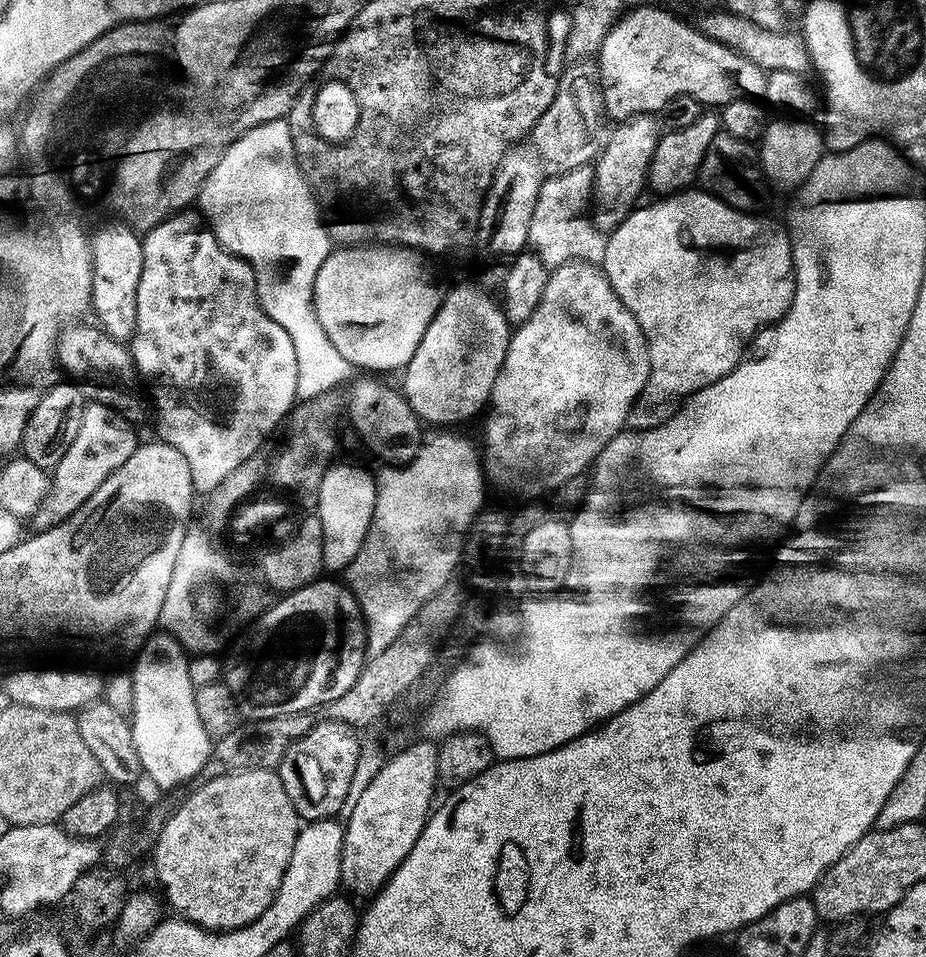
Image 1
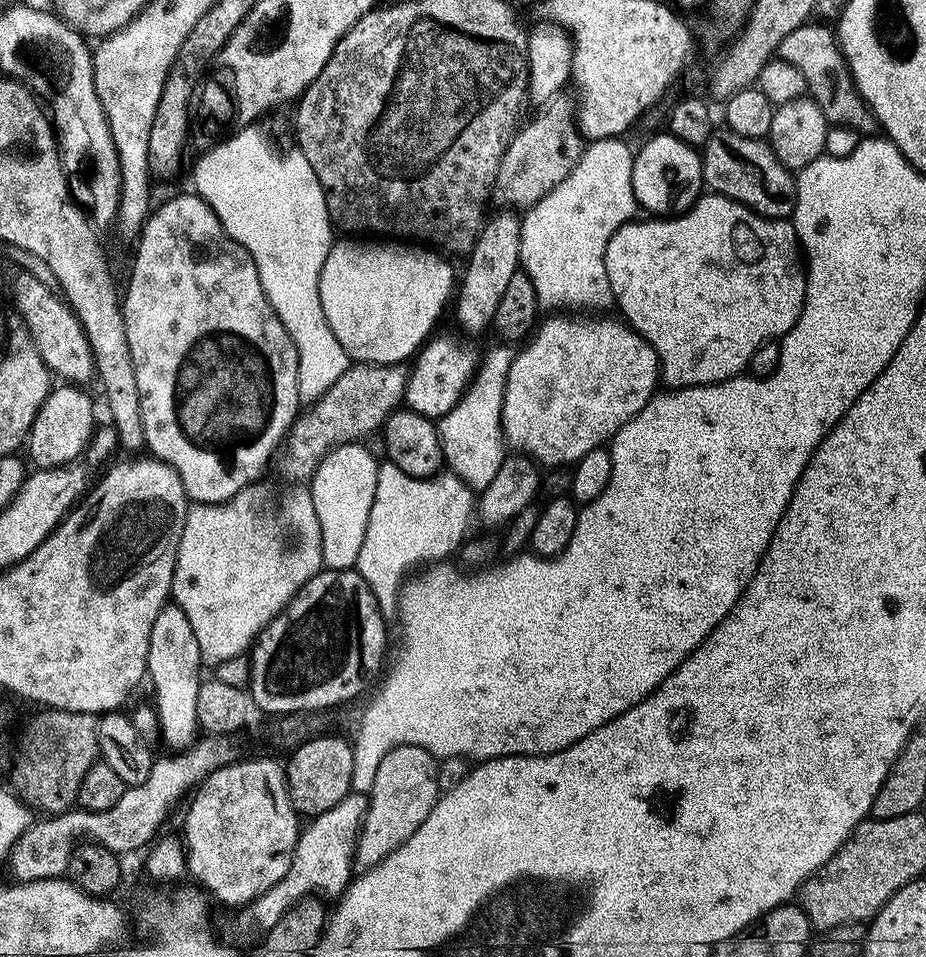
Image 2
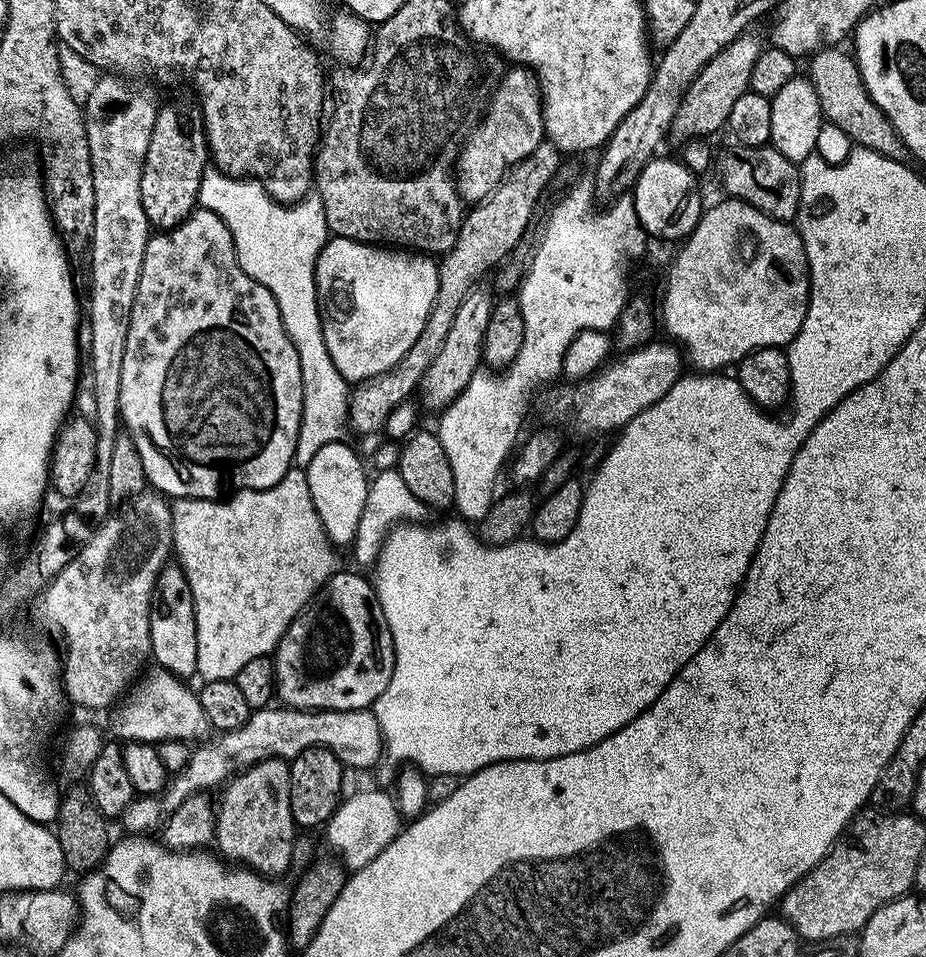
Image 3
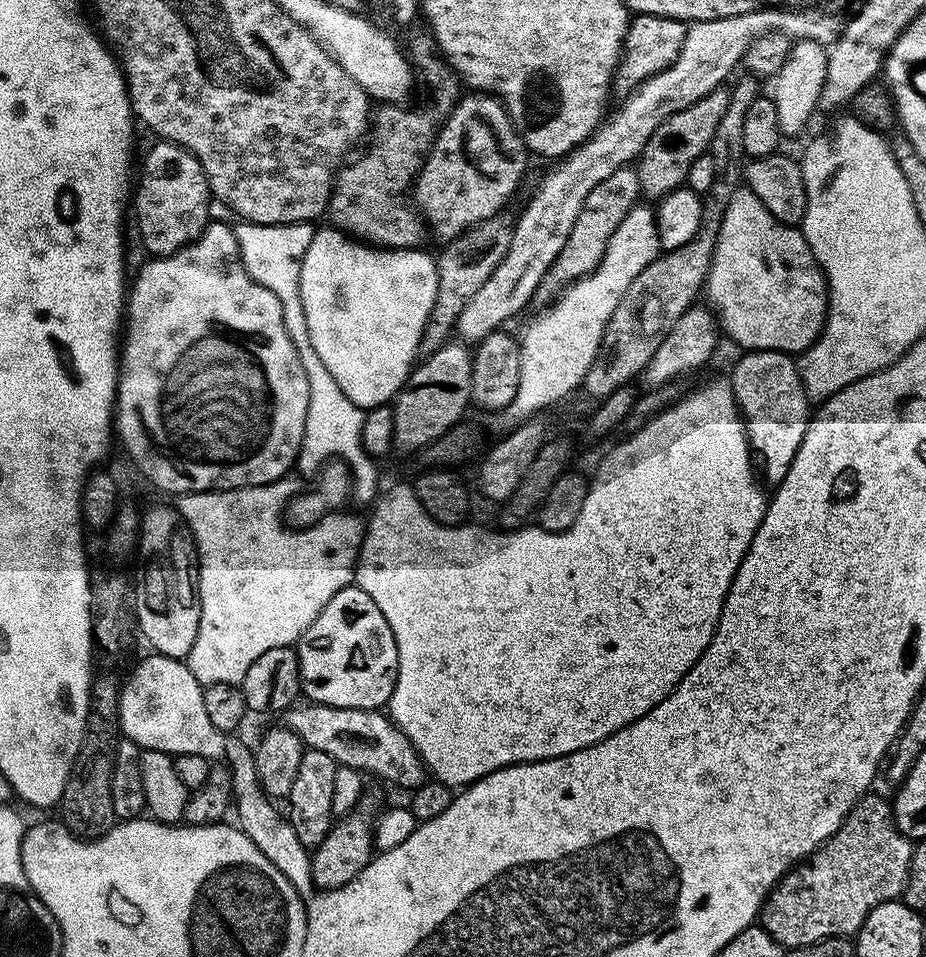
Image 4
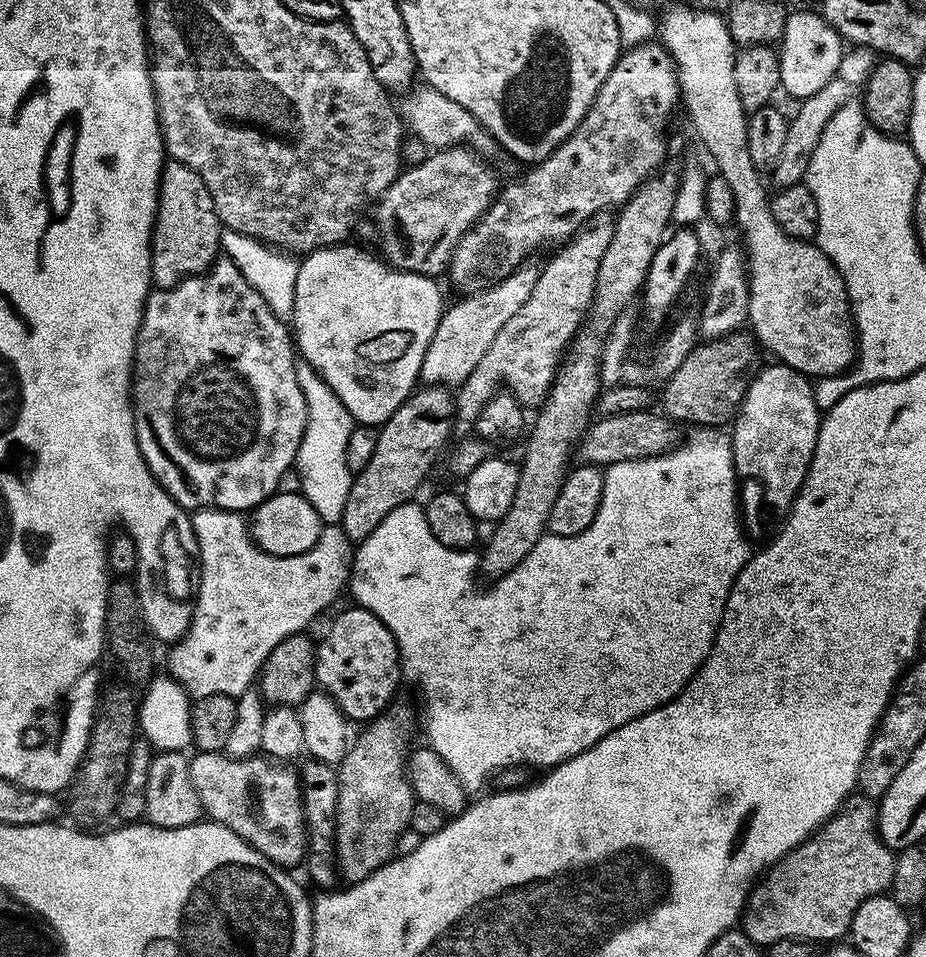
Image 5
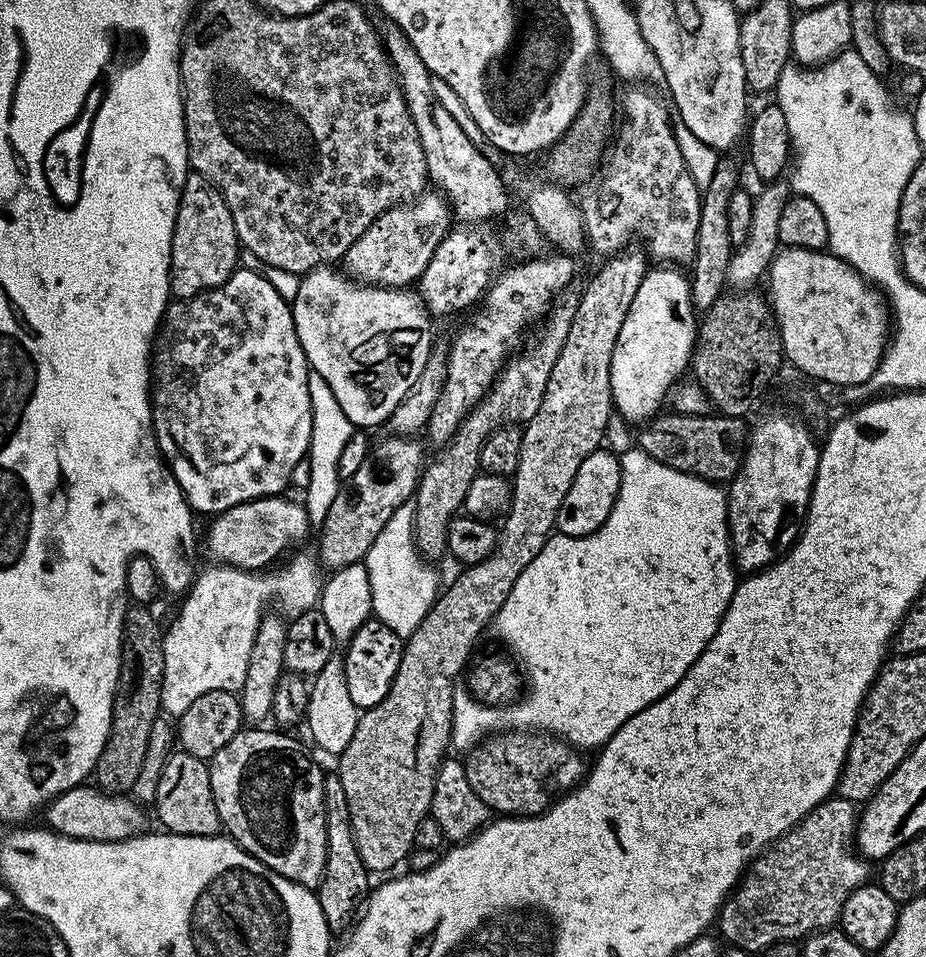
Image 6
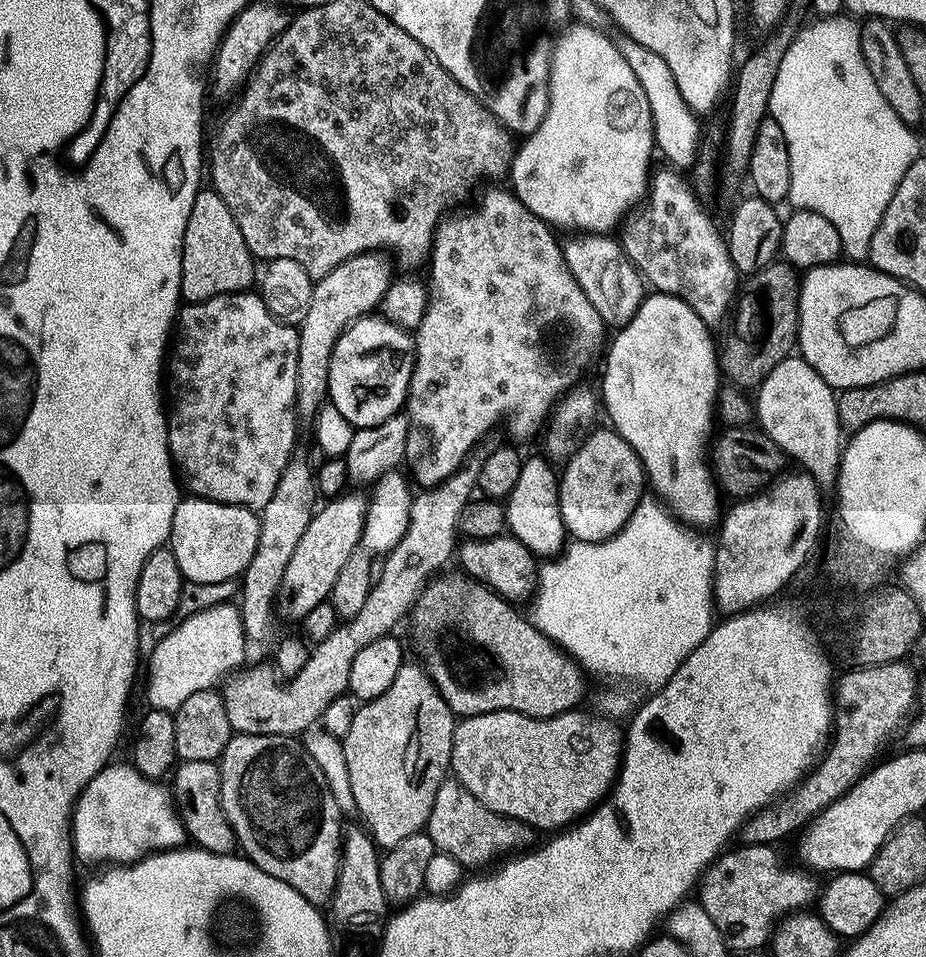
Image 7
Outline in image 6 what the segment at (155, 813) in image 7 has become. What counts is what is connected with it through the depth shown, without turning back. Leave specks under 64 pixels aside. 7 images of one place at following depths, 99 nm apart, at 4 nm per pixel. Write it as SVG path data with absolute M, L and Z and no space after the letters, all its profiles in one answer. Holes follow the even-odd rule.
M95 786L65 788L63 792L51 797L46 811L48 811L47 827L53 832L59 832L61 836L69 836L75 840L114 842L128 840L145 831L145 809L137 801L124 794L102 792Z

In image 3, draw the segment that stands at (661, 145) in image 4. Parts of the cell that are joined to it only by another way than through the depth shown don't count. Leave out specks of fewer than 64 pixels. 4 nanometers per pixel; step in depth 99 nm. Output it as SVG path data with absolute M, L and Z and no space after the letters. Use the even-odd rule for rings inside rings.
M745 34L714 54L684 93L677 113L674 114L671 139L687 142L711 137L711 132L720 128L722 130L727 125L734 102L738 102L738 98L742 98L742 94L750 90L750 74L754 71L754 62L758 62L761 51L762 43L760 44L759 38Z

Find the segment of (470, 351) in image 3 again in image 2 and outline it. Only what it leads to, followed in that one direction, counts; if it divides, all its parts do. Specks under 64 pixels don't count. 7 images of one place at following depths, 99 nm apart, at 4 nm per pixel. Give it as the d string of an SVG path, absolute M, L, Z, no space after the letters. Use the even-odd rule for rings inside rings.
M500 210L497 216L481 227L476 244L466 257L468 265L458 280L458 291L454 296L456 302L456 320L468 332L488 332L492 326L494 310L498 310L498 302L510 278L521 271L520 265L520 223L521 217L508 210Z

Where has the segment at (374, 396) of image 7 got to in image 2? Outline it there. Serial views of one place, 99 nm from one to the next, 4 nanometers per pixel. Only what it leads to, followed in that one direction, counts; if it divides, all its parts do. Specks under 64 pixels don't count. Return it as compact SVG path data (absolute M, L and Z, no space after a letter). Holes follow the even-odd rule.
M335 241L323 263L319 300L324 317L349 359L371 365L403 363L413 357L431 335L430 330L453 295L456 273L443 255L428 248L398 244L372 246L370 242L354 242Z

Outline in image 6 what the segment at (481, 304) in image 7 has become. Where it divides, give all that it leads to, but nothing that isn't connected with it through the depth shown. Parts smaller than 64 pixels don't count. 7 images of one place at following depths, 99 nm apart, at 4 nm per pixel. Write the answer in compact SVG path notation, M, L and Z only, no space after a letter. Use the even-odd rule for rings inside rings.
M391 22L385 25L382 28L382 40L396 82L418 130L429 181L446 197L457 221L495 221L495 216L500 216L507 210L508 198L510 199L510 192L503 184L501 169L497 166L495 168L464 133L463 126L442 105L436 104L436 92L432 89L434 77L422 58L418 58L418 50L414 50L412 43L404 37L404 31ZM568 254L554 255L558 256L540 256L513 268L505 267L489 285L482 300L484 309L453 338L452 345L447 345L448 373L426 429L430 443L435 446L448 443L464 420L464 415L488 395L488 389L495 384L501 368L509 359L520 331L536 319L539 321L549 311L548 303L571 282L573 257Z

